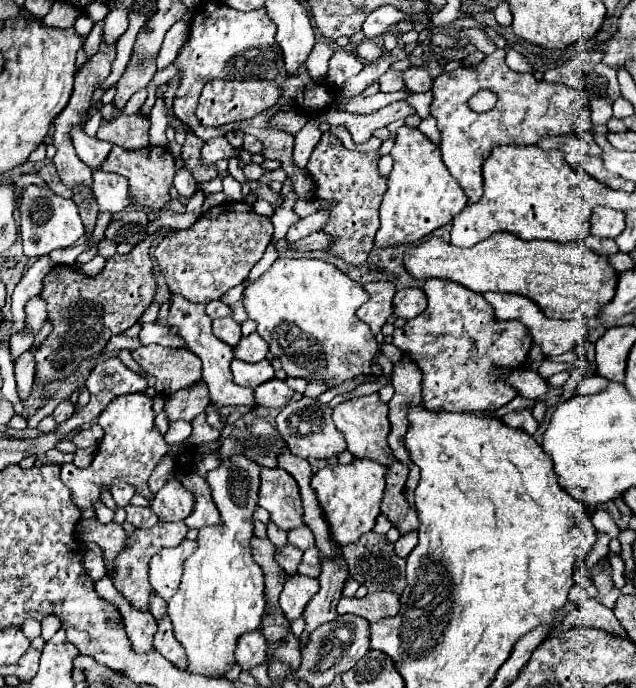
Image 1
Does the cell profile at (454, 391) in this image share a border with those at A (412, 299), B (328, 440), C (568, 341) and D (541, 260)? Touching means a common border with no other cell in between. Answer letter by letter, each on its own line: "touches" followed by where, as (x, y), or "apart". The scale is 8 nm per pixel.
A: touches (425, 306)
B: apart
C: touches (508, 320)
D: touches (455, 283)

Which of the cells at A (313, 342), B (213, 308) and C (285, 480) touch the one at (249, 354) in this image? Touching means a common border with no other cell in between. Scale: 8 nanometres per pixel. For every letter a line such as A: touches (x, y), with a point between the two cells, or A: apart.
A: touches (264, 340)
B: apart
C: apart

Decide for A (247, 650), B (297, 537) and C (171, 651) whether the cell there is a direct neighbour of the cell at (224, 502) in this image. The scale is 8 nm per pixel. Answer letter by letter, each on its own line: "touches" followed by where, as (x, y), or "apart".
A: touches (236, 641)
B: apart
C: touches (179, 642)

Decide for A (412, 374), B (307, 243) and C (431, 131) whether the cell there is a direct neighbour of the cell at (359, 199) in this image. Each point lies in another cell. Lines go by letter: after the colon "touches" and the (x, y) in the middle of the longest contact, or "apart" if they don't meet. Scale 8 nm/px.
A: apart
B: touches (328, 236)
C: apart

